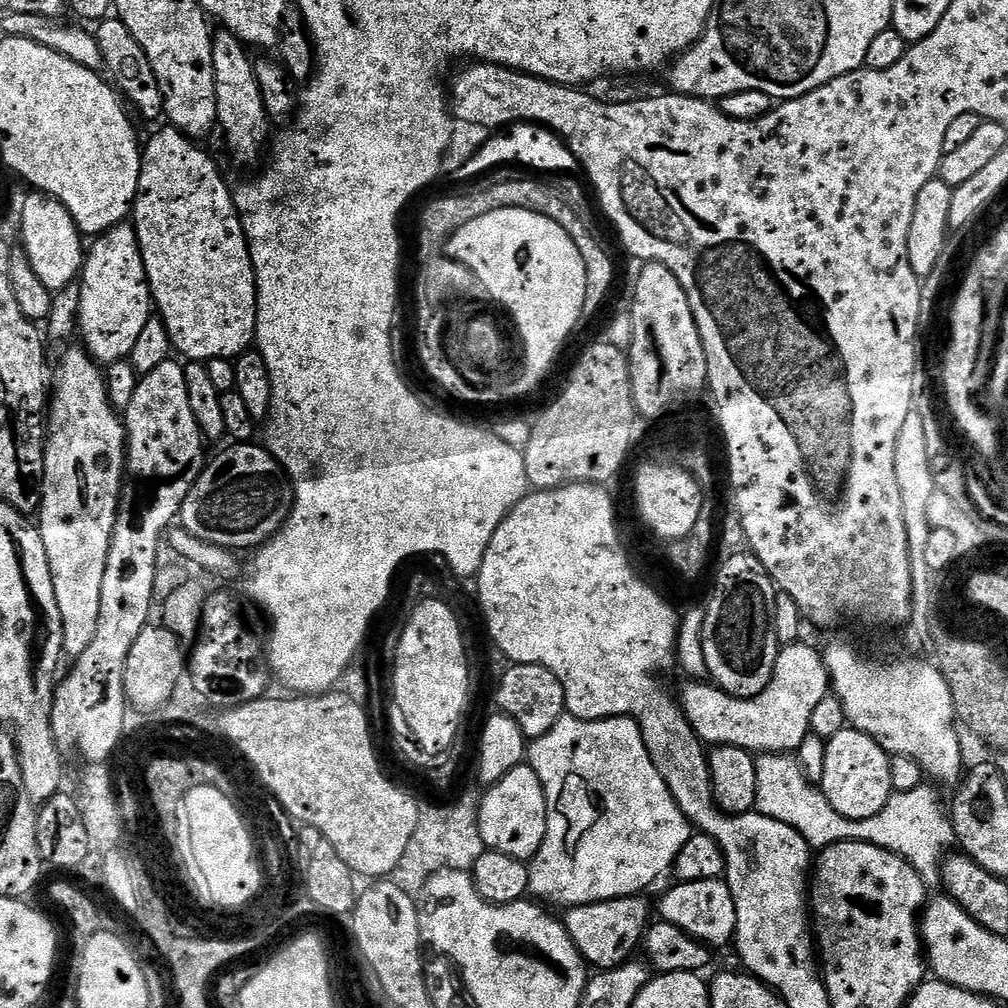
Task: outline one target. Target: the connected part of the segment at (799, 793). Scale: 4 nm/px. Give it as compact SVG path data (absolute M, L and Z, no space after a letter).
M761 755L756 761L756 769L758 770L758 794L756 795L756 808L758 811L763 816L769 816L778 822L786 822L786 826L798 830L798 834L802 834L802 838L806 838L809 848L823 850L838 842L861 840L867 844L878 846L882 850L890 850L894 854L898 854L906 862L910 862L910 866L914 866L914 870L918 870L925 888L935 890L935 888L939 889L941 887L942 865L949 855L950 849L948 847L951 844L955 845L957 839L949 813L946 811L945 801L944 804L940 801L940 796L931 788L931 786L933 787L931 783L920 784L918 790L893 792L886 802L886 806L882 806L882 810L878 810L878 814L874 814L874 818L851 820L842 814L838 814L838 810L834 810L834 806L830 806L830 802L824 797L823 791L817 785L809 782L806 774L802 774L798 762L791 755Z

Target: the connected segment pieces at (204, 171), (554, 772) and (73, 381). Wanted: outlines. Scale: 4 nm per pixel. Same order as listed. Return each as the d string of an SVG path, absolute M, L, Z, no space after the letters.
M163 126L153 134L142 148L140 158L140 177L138 178L138 194L136 202L132 205L130 213L131 223L136 229L136 237L142 250L142 262L146 266L146 278L148 279L148 288L152 291L152 302L159 319L164 321L166 330L172 339L173 349L181 357L187 358L192 362L207 362L214 358L235 361L237 356L241 356L253 347L256 339L256 275L254 266L250 258L250 246L244 233L244 227L240 221L240 215L236 209L233 189L228 189L228 184L224 181L224 176L220 173L218 165L212 161L212 156L192 137L187 136L185 132L171 126Z
M566 714L542 738L533 740L527 745L526 763L532 767L534 774L538 774L538 782L542 782L548 807L546 838L542 838L542 846L538 854L528 864L528 890L533 897L541 896L536 898L541 901L553 900L556 904L564 904L565 909L570 909L583 904L597 904L603 900L635 896L643 893L645 891L643 888L650 887L667 868L669 871L670 866L675 865L682 846L686 846L688 841L690 825L682 810L678 810L678 802L674 802L666 782L662 782L662 774L658 774L658 766L650 762L646 742L642 742L642 730L631 716L615 716L605 720L580 720L576 716Z
M77 346L77 348L63 349L64 357L60 360L60 365L56 368L56 381L51 381L50 384L50 411L46 416L46 443L44 445L44 483L42 485L42 491L40 493L40 510L38 513L38 527L42 534L42 542L46 546L46 558L50 558L50 574L54 578L54 598L58 598L58 614L62 614L62 634L64 635L64 656L68 658L75 658L81 656L86 650L86 646L90 646L90 642L94 642L94 634L98 634L98 606L102 606L102 574L106 574L106 558L110 554L110 538L114 534L116 529L116 511L120 505L120 488L124 484L124 459L128 456L128 433L124 430L124 422L121 413L117 409L112 407L110 398L108 397L108 391L104 385L104 372L101 365L97 361L93 360L88 355L87 351L83 347Z

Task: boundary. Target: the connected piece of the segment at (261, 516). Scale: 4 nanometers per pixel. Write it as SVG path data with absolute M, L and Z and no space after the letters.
M236 442L207 461L180 507L178 524L194 537L231 550L255 549L273 536L292 513L292 481L267 447Z

